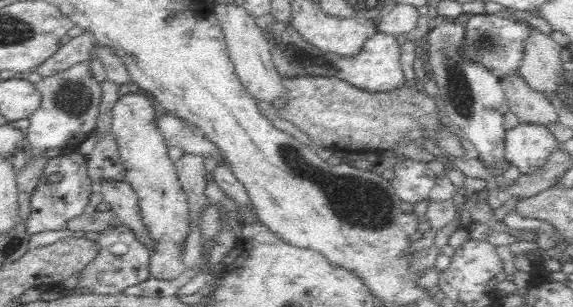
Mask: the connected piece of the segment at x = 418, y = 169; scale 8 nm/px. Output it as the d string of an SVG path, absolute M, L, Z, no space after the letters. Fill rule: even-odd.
M406 158L393 166L394 178L390 181L396 195L407 204L421 204L429 198L435 186L436 174L427 163Z

